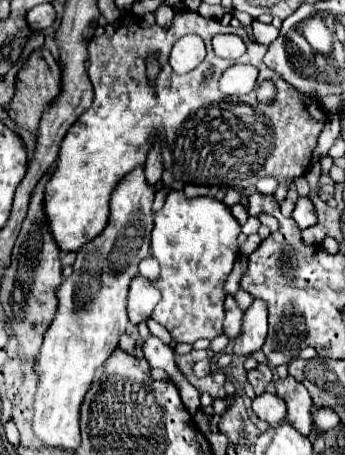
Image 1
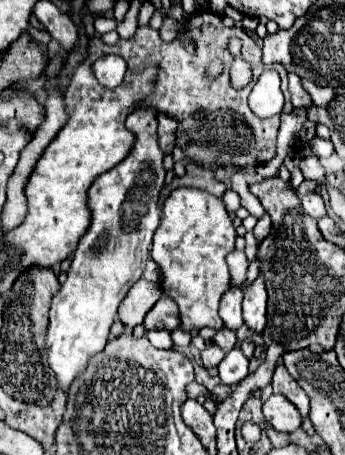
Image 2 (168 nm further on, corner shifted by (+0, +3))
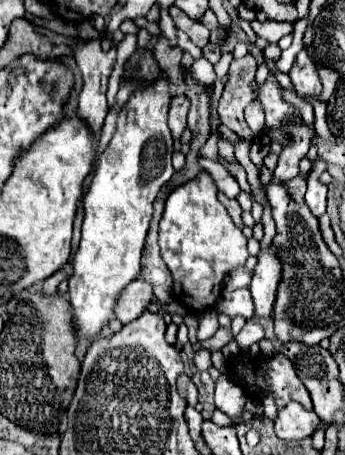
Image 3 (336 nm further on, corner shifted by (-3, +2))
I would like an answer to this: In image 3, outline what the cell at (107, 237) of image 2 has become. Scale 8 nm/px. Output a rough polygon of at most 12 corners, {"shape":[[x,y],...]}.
{"shape":[[168,81],[136,89],[82,199],[76,341],[138,279],[172,177]]}

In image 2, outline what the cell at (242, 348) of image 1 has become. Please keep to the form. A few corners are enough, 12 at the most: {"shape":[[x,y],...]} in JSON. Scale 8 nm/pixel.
{"shape":[[259,274],[243,298],[245,324],[263,332],[268,295]]}

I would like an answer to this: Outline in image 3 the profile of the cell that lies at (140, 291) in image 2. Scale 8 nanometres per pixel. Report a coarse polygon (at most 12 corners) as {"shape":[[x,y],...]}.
{"shape":[[132,281],[116,303],[118,321],[138,319],[152,303],[148,281]]}

